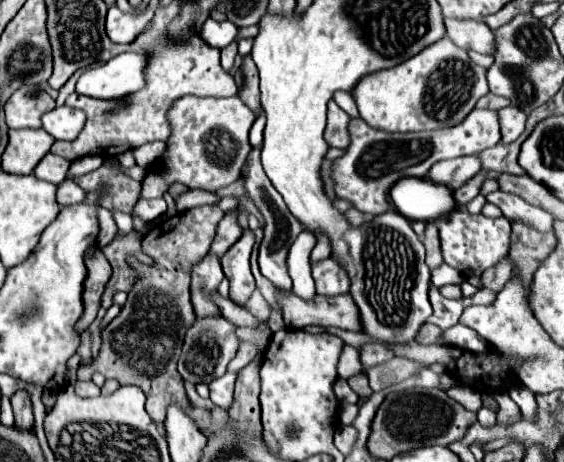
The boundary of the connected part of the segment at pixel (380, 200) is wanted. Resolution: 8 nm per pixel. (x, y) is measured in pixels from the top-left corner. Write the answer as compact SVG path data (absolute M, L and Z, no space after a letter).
M477 110L463 120L463 124L435 130L435 132L411 132L411 134L389 134L371 128L361 118L351 120L351 144L345 156L337 158L333 164L333 178L335 178L335 192L339 198L349 200L357 210L379 214L391 210L389 204L389 188L405 178L417 176L425 178L429 168L445 158L457 156L471 156L479 154L485 148L499 144L499 120L495 110Z

